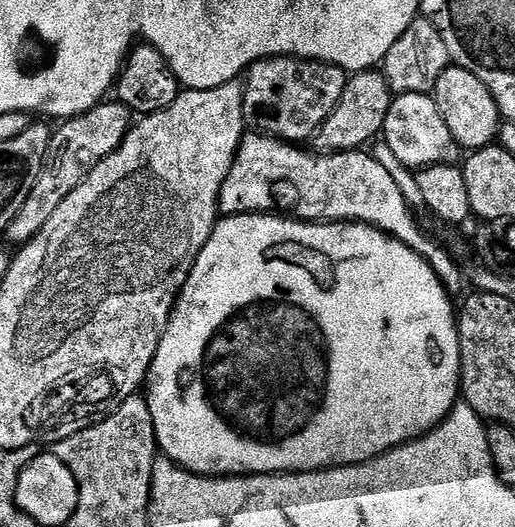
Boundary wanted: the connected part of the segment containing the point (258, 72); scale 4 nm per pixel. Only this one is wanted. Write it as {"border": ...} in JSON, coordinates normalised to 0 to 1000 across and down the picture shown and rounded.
{"border":[[[526,108],[503,112],[491,120],[474,142],[470,205],[478,216],[480,235],[495,250],[530,256],[534,264],[551,264],[557,271],[584,273],[584,264],[608,266],[617,247],[629,237],[664,184],[676,156],[674,137],[649,120],[621,120],[616,112],[583,112],[577,108]]]}

